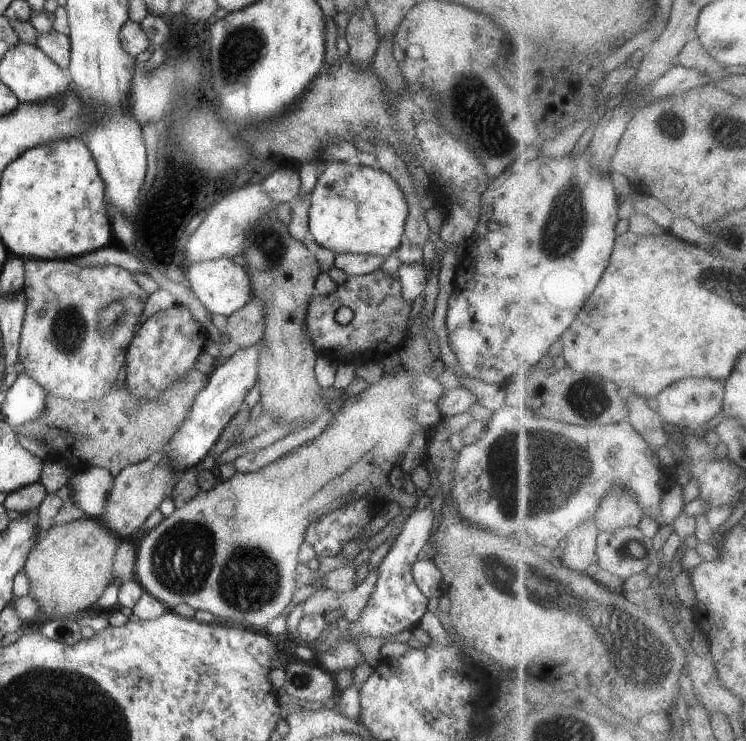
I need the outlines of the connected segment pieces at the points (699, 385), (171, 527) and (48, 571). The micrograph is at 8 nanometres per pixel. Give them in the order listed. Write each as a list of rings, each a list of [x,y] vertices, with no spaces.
[[[712,377],[682,379],[657,396],[660,403],[659,412],[668,423],[678,427],[703,428],[706,422],[710,422],[725,410],[726,395],[727,381],[725,380]]]
[[[403,368],[403,371],[396,373],[384,373],[378,382],[368,385],[357,397],[346,399],[341,405],[333,408],[333,421],[330,421],[329,427],[326,427],[316,438],[313,438],[307,443],[301,444],[288,454],[281,456],[278,460],[271,462],[267,467],[262,470],[257,470],[253,473],[237,472],[228,480],[221,480],[218,484],[209,491],[200,491],[197,495],[192,497],[192,500],[177,508],[170,516],[164,517],[164,520],[150,529],[144,536],[140,537],[137,541],[137,557],[135,562],[135,576],[136,580],[143,586],[146,592],[151,593],[156,597],[168,611],[172,611],[173,607],[178,604],[188,604],[196,611],[206,611],[211,615],[219,618],[220,623],[229,624],[231,626],[241,626],[243,629],[250,629],[254,631],[264,630],[268,624],[268,620],[279,616],[288,604],[292,602],[292,596],[298,588],[295,581],[296,569],[299,565],[298,550],[305,541],[306,531],[310,523],[318,520],[319,517],[324,516],[326,513],[331,513],[339,509],[342,505],[349,502],[361,499],[365,496],[378,498],[383,502],[398,501],[401,508],[410,508],[416,506],[417,496],[412,496],[405,491],[399,491],[392,488],[389,483],[389,472],[398,465],[401,457],[409,449],[411,442],[415,436],[422,430],[427,431],[417,418],[413,409],[422,400],[415,395],[413,391],[413,374]]]
[[[84,517],[69,523],[50,527],[37,536],[37,543],[30,551],[24,565],[29,579],[30,596],[36,598],[40,611],[48,616],[78,617],[84,615],[108,586],[113,582],[113,564],[116,551],[122,542],[104,523],[92,517]]]

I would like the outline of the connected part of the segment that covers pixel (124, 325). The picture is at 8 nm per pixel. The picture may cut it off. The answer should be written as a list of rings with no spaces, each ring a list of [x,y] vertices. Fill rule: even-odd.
[[[74,258],[68,261],[25,259],[24,268],[23,291],[27,294],[27,309],[18,353],[18,362],[22,362],[24,374],[37,382],[46,393],[63,399],[80,402],[101,399],[121,381],[127,348],[133,339],[134,330],[140,326],[140,315],[149,294],[140,286],[134,273],[114,265],[86,268],[76,263]],[[114,300],[123,300],[127,313],[115,325],[111,338],[105,341],[99,331],[97,314]]]

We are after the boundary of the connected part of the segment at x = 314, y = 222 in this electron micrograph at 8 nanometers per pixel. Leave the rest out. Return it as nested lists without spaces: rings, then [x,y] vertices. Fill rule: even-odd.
[[[352,162],[328,164],[311,190],[309,199],[310,238],[335,255],[369,254],[386,258],[393,250],[397,250],[402,242],[409,206],[396,181],[382,168],[373,169]]]

